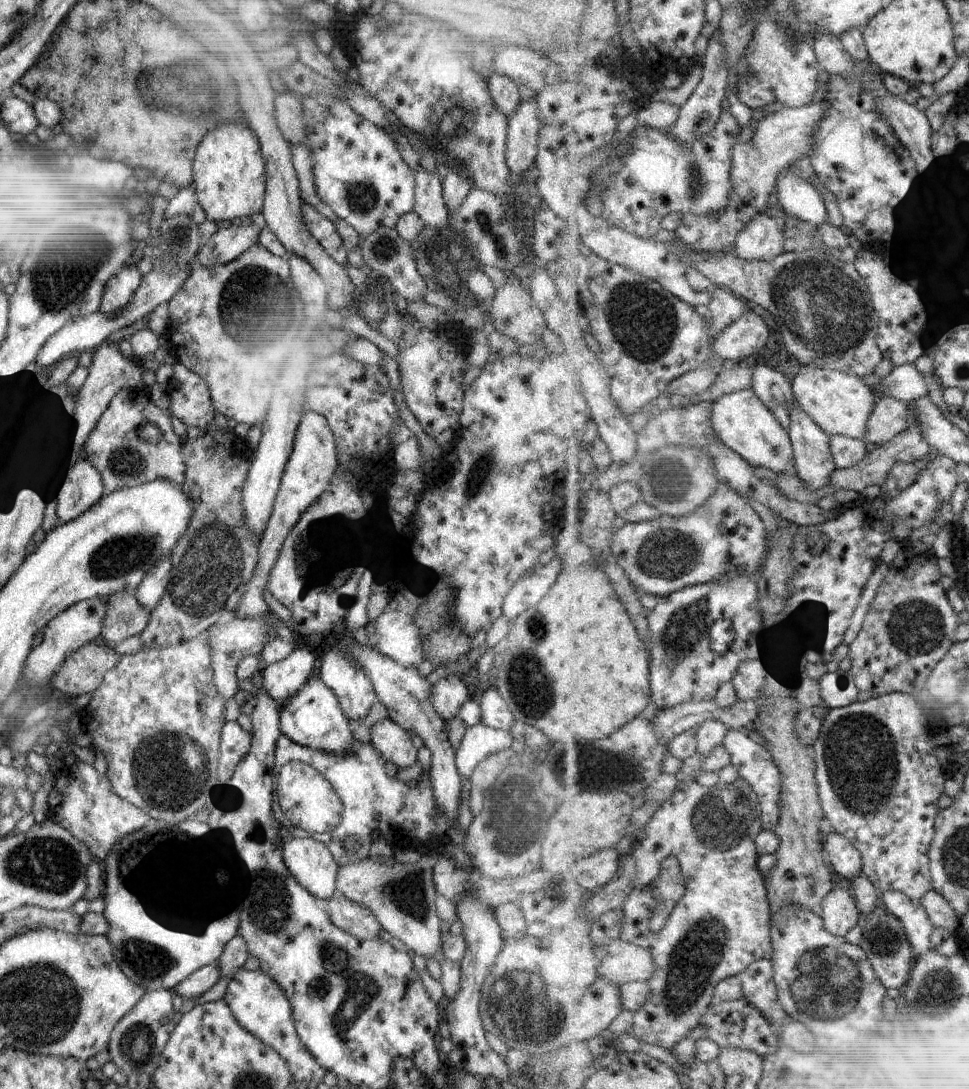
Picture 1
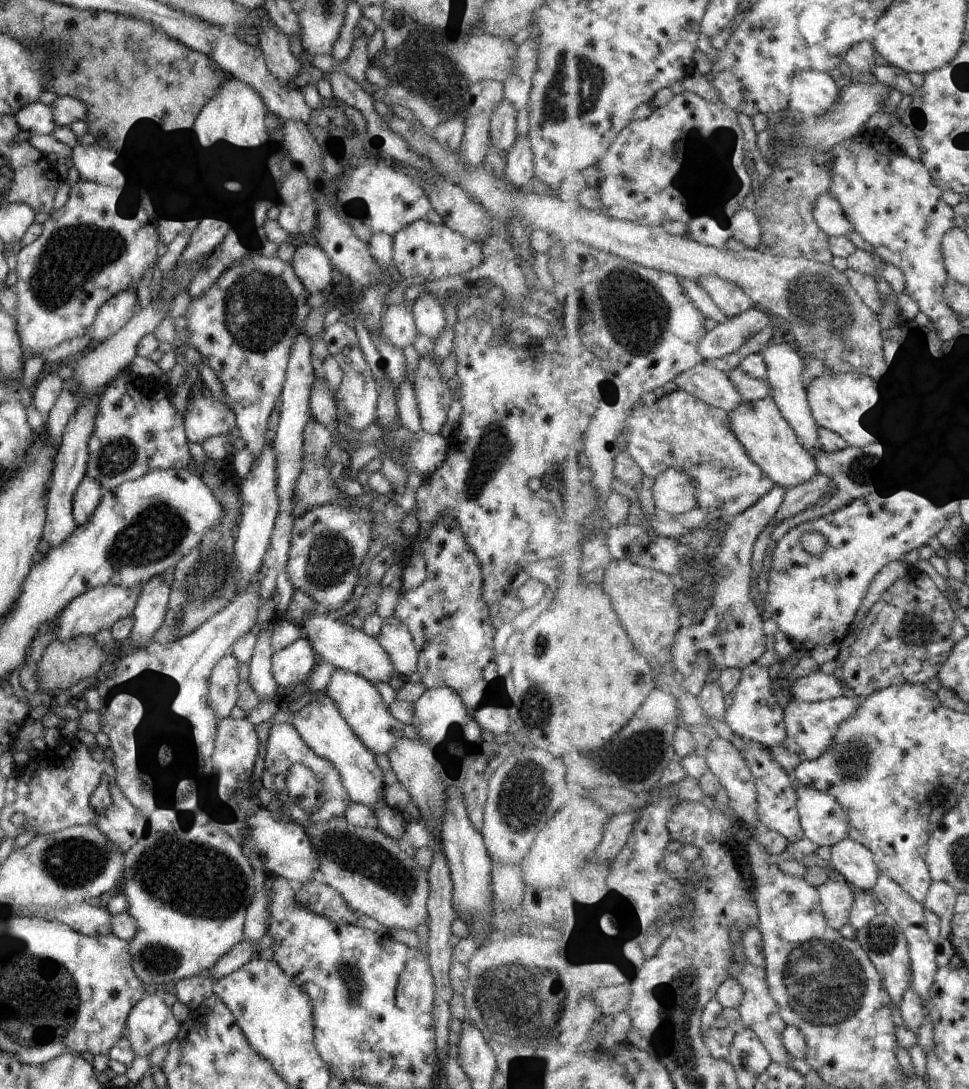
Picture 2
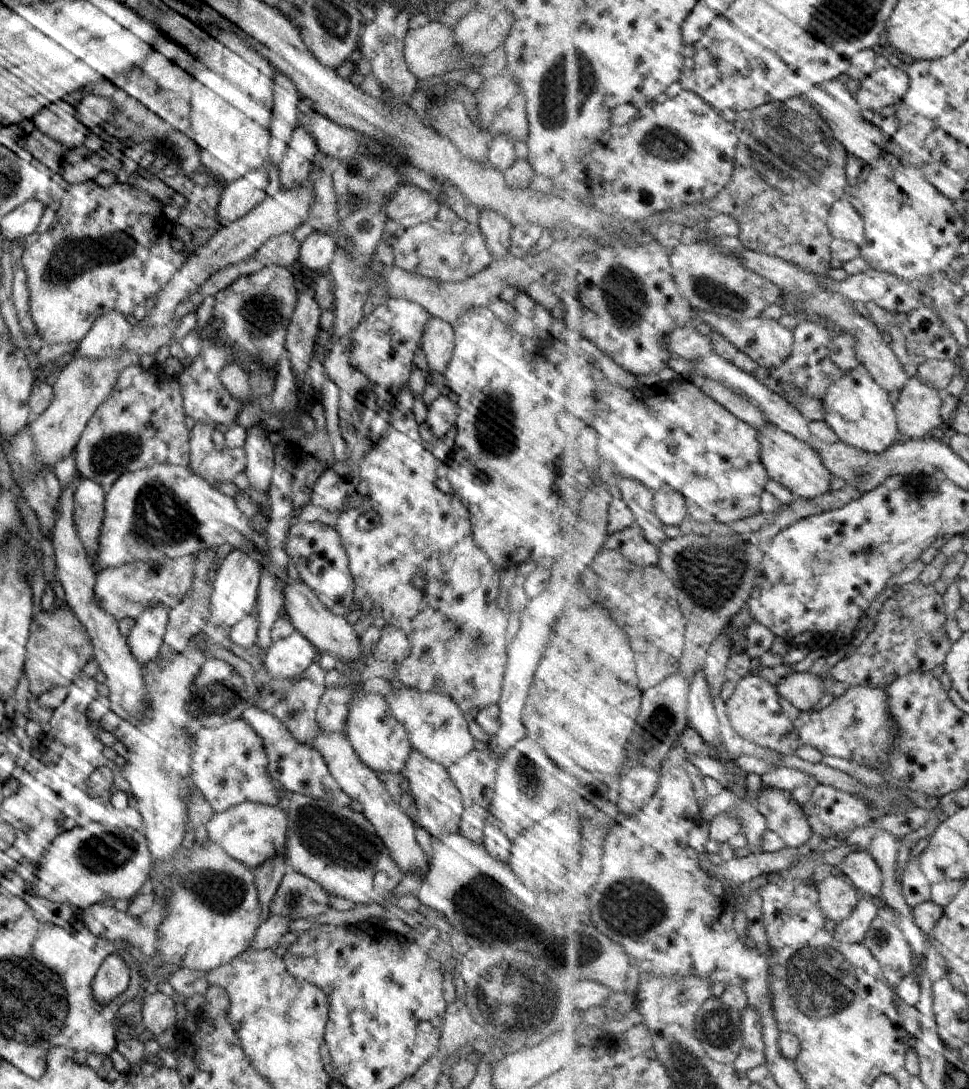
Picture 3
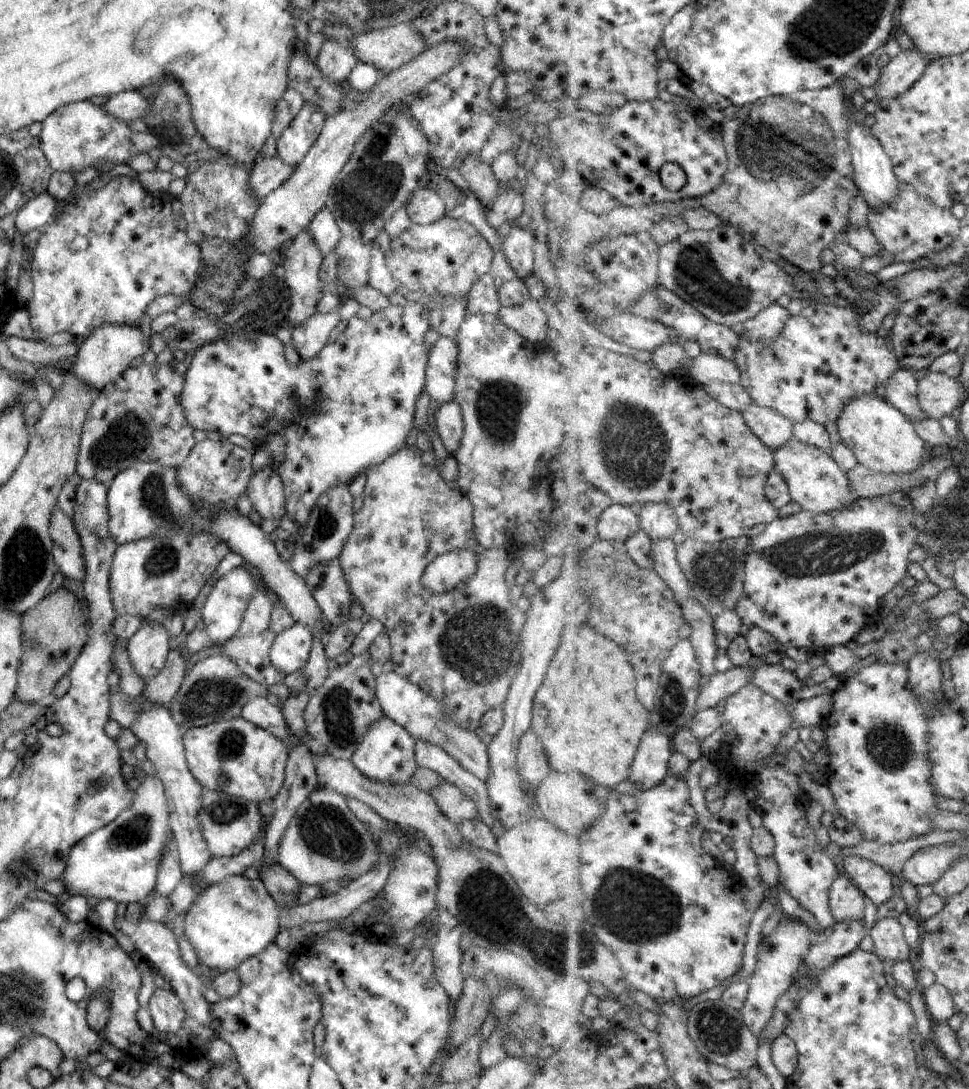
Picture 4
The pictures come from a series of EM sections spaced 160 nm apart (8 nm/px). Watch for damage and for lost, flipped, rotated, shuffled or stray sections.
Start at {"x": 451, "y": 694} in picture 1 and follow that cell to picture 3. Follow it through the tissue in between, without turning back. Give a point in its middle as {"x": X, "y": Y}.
{"x": 435, "y": 725}

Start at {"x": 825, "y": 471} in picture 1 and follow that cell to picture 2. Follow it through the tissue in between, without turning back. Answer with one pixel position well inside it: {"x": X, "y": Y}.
{"x": 786, "y": 367}

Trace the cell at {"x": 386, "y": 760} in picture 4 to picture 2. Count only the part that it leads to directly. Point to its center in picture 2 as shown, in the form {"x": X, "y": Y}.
{"x": 358, "y": 699}

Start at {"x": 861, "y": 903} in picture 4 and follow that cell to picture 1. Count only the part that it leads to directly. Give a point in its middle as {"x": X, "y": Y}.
{"x": 841, "y": 913}

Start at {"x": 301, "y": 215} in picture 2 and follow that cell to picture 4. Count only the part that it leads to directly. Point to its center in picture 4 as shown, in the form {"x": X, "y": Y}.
{"x": 292, "y": 145}

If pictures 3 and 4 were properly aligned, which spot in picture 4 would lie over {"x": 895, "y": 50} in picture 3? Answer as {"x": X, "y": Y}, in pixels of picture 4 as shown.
{"x": 895, "y": 50}

